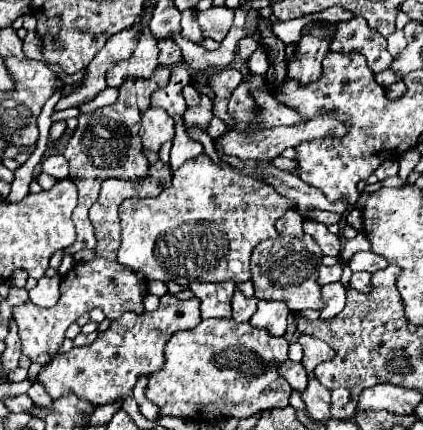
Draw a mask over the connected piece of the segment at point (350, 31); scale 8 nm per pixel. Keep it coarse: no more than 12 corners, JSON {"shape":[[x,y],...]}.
{"shape":[[366,18],[336,24],[330,50],[364,54],[374,74],[392,64]]}

